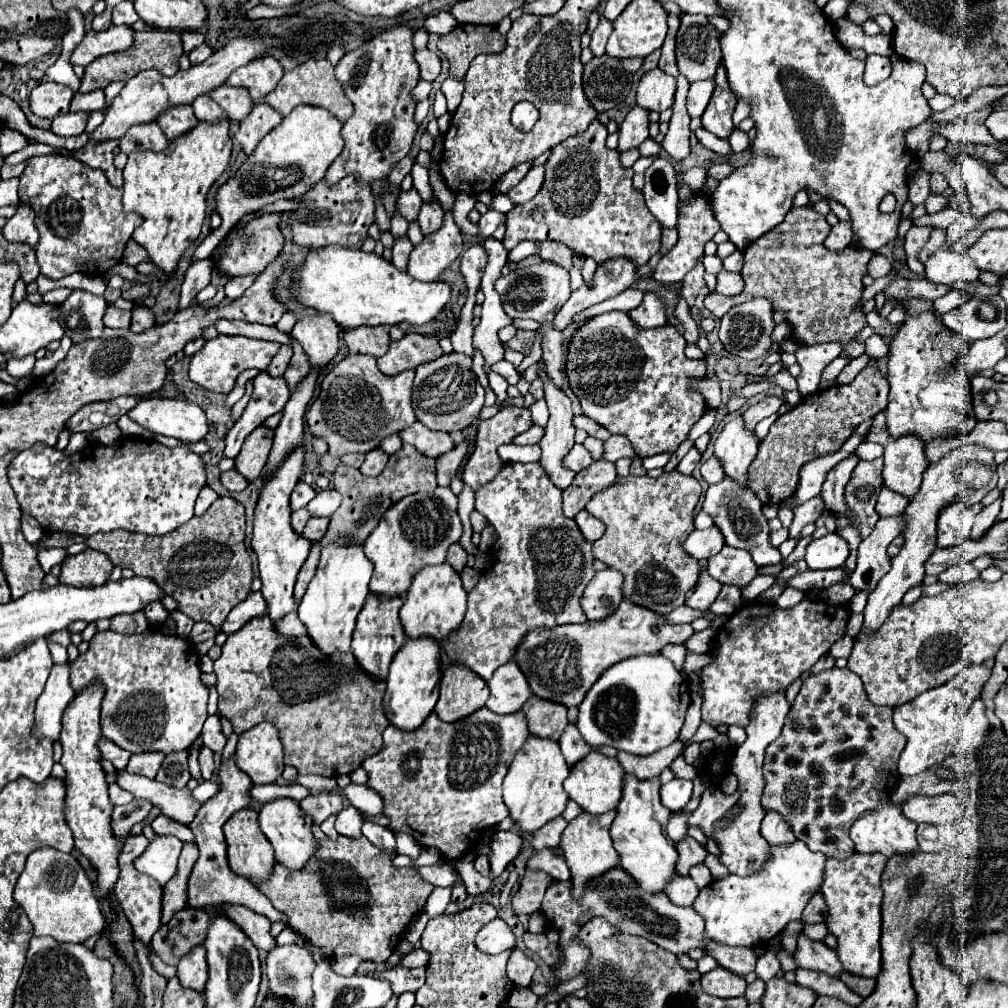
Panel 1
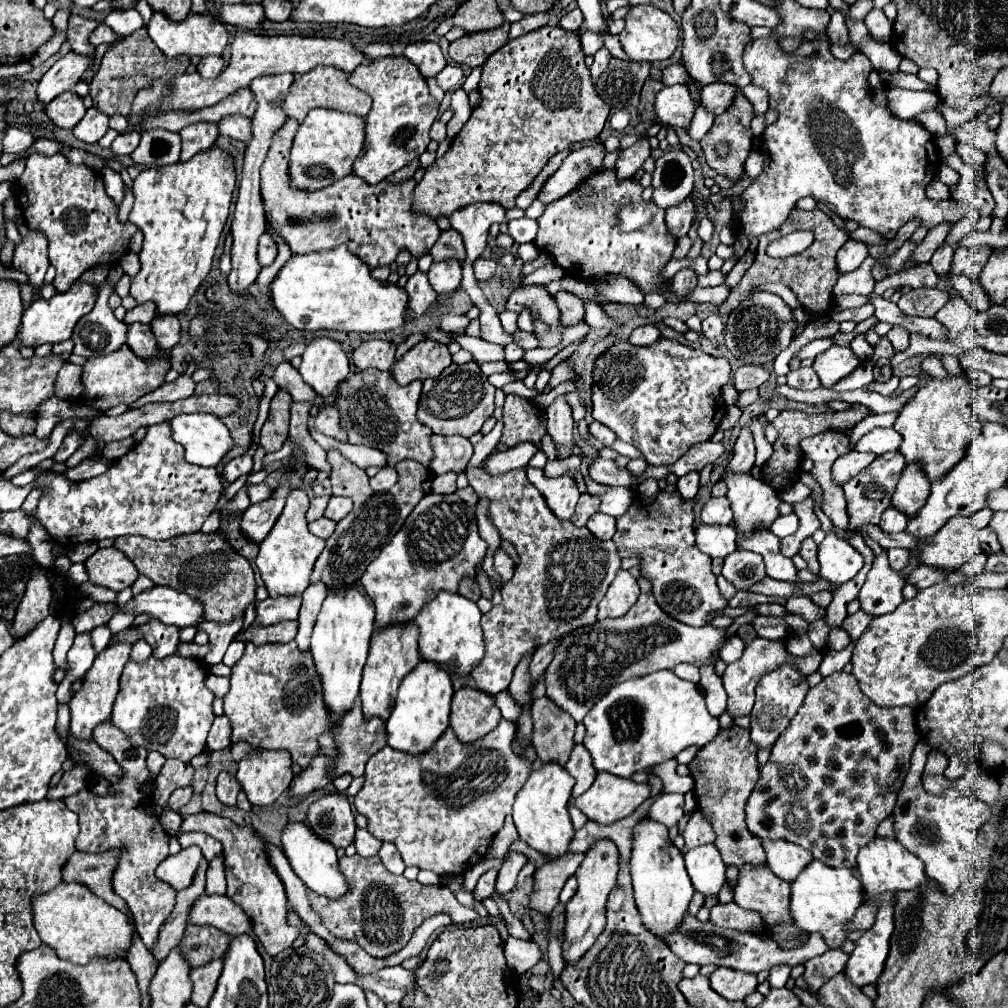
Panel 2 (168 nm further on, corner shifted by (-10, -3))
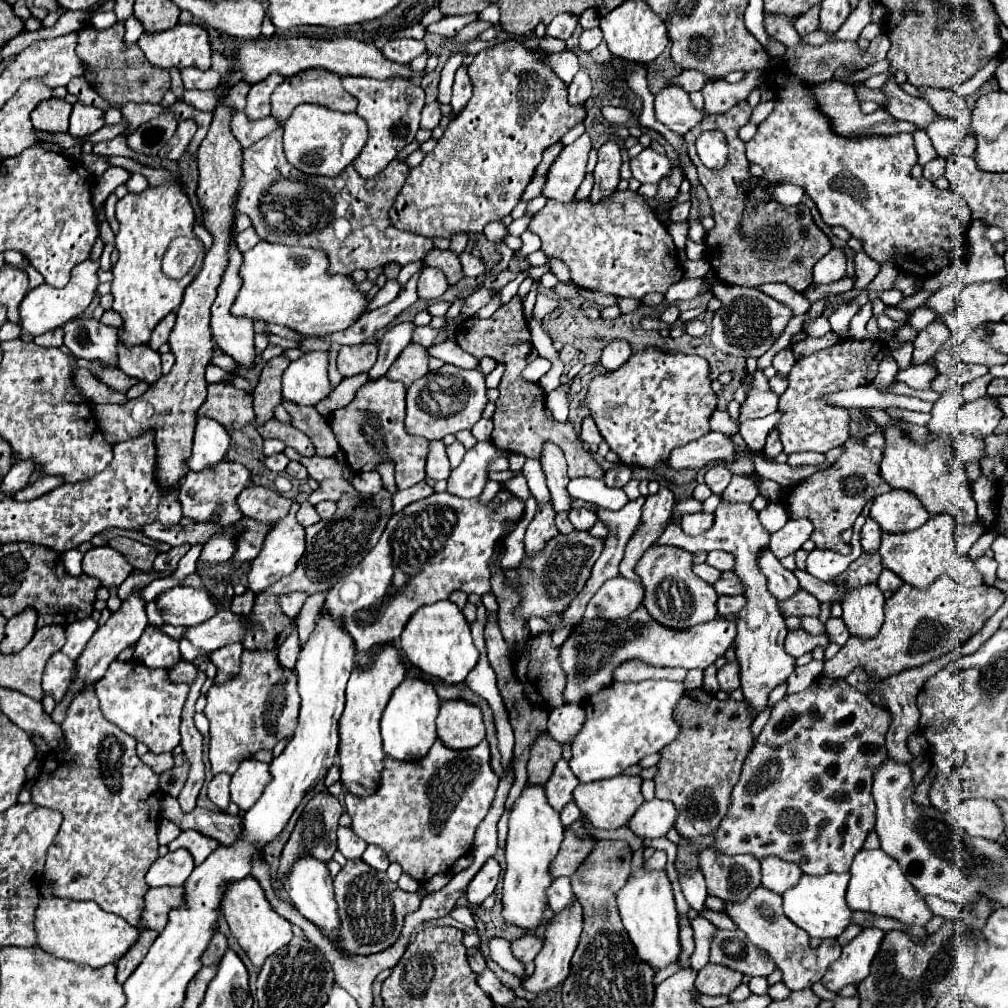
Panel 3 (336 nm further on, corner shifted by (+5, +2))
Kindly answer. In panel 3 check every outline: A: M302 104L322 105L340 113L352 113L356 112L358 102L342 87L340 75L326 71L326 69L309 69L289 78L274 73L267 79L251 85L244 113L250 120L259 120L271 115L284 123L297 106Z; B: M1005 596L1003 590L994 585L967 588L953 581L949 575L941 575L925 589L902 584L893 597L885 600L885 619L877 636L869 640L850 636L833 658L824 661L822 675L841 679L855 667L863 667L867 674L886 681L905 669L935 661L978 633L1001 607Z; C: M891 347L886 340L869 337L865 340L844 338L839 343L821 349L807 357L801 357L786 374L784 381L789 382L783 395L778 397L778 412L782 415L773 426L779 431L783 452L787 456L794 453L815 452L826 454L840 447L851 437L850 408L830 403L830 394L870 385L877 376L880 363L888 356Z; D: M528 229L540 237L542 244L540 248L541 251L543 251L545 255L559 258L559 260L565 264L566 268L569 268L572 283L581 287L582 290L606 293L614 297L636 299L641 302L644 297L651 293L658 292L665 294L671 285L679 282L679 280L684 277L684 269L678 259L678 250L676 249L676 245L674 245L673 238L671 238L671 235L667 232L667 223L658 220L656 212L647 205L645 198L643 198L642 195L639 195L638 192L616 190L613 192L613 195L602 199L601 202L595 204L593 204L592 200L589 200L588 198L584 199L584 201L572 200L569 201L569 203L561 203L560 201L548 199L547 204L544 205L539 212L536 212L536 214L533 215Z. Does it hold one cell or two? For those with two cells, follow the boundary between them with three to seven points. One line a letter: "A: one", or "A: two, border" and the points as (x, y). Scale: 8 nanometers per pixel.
A: two, border (286, 78), (270, 95), (270, 114)
B: one
C: one
D: one

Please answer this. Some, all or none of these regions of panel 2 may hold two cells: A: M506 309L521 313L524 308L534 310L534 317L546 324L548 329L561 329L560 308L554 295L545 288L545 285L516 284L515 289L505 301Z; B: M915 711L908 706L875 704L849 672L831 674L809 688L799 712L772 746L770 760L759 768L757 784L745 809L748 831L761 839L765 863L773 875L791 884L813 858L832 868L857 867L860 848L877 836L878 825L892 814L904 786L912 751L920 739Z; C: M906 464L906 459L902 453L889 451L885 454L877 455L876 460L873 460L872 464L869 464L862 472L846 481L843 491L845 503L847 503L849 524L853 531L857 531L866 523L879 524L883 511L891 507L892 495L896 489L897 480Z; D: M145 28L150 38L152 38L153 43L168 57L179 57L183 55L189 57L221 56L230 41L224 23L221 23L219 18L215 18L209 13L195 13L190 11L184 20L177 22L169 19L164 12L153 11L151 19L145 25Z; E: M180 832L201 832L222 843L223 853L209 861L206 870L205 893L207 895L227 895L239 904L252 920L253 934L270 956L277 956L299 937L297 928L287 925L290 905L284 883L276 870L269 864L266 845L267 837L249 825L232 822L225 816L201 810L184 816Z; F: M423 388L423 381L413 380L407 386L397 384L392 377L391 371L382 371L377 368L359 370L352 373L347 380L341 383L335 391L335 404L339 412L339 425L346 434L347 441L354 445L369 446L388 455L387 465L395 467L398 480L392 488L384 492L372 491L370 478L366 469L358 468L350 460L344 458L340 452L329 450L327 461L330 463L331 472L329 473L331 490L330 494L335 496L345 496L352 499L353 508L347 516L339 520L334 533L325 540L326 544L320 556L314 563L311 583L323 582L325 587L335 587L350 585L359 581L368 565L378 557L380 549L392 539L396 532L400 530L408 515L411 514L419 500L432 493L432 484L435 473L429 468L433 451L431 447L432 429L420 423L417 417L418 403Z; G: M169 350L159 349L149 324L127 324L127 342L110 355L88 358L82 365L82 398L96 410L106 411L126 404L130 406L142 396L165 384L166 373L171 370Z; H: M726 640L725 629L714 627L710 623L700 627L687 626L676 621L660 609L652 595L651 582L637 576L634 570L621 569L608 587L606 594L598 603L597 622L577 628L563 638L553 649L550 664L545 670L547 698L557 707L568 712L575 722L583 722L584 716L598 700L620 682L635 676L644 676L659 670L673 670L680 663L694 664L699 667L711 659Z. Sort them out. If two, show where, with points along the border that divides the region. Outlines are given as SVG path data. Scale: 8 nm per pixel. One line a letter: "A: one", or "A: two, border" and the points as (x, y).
A: one
B: two, border (761, 839), (780, 838), (792, 841), (807, 849), (813, 857)
C: one
D: one
E: two, border (223, 853), (225, 874), (226, 894)
F: two, border (395, 466), (401, 459), (406, 458), (415, 459), (427, 466)
G: two, border (125, 344), (141, 357), (154, 354), (158, 348)
H: two, border (638, 576), (636, 581), (640, 591), (636, 601), (622, 615), (607, 617), (597, 621)

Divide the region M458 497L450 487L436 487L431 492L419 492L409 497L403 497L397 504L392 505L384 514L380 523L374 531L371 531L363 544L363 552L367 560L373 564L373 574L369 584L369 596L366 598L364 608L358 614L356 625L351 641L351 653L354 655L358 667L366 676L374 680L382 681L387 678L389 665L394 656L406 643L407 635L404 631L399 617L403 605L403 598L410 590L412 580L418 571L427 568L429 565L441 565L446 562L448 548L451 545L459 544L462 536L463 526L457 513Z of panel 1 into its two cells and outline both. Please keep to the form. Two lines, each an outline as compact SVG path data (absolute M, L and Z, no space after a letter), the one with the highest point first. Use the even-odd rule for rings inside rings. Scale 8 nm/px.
M438 486L436 490L431 492L414 493L409 497L403 497L401 501L397 501L397 504L392 505L363 544L364 555L373 564L369 591L383 601L394 597L404 598L405 594L410 590L412 580L414 580L418 571L427 568L429 565L445 563L448 548L451 545L459 544L458 541L462 536L463 526L460 517L458 517L457 507L458 497L451 491L449 486Z
M371 592L366 598L364 608L358 614L351 641L351 653L363 673L374 680L382 681L387 678L390 663L406 643L407 635L399 617L402 605L403 598L394 597L383 601Z

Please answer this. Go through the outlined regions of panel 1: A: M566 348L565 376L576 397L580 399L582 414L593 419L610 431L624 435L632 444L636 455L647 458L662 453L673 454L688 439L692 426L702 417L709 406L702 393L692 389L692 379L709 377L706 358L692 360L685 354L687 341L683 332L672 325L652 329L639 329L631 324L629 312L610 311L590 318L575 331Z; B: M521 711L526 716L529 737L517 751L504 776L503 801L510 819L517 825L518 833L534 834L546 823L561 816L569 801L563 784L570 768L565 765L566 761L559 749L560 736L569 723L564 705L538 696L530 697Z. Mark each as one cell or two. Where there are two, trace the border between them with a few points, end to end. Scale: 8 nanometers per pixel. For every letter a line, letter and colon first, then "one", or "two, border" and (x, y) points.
A: one
B: two, border (529, 736), (545, 737), (558, 742)

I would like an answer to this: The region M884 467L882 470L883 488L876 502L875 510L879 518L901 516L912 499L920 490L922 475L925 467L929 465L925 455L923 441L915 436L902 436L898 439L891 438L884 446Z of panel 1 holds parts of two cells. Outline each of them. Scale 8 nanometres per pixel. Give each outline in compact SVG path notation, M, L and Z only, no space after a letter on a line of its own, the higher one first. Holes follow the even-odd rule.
M915 436L891 438L884 446L883 487L912 499L920 490L922 475L929 465L923 441Z
M883 487L878 500L876 502L875 510L879 518L901 516L908 506L909 500L902 494L893 493L890 489Z

